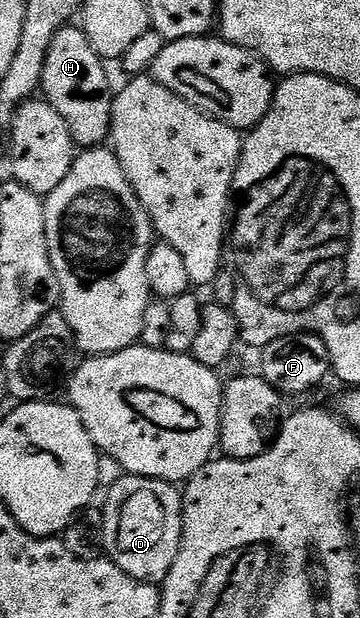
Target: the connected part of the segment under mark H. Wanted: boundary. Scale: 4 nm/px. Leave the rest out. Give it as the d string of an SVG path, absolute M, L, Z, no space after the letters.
M77 26L60 28L47 50L40 91L49 105L67 122L71 138L78 149L96 148L109 140L114 89L109 89L106 61L95 54L84 31Z

